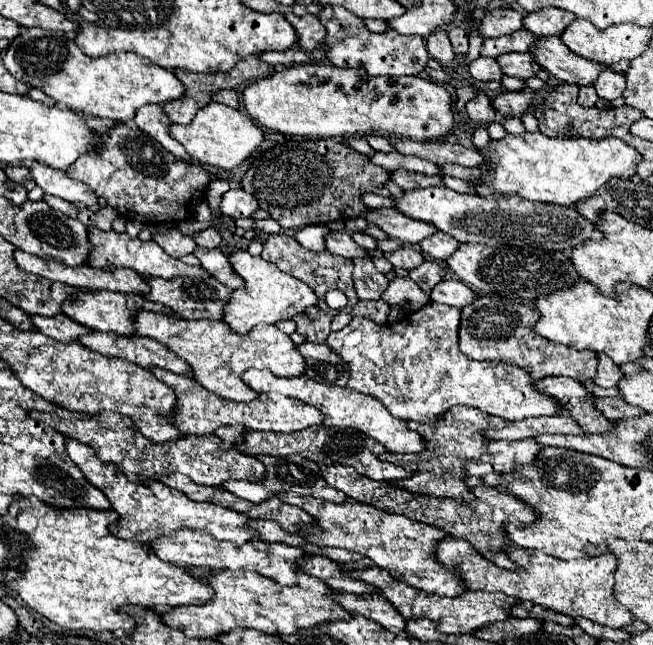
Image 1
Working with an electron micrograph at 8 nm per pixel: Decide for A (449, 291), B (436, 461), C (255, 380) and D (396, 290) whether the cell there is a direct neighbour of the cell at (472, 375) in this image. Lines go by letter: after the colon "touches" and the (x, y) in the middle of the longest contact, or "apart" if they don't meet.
A: touches (445, 304)
B: touches (455, 408)
C: touches (379, 400)
D: touches (417, 309)

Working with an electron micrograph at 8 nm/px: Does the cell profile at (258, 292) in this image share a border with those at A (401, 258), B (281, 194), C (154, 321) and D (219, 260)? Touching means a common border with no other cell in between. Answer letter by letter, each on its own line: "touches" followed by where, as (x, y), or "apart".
A: apart
B: apart
C: touches (249, 331)
D: touches (238, 275)

